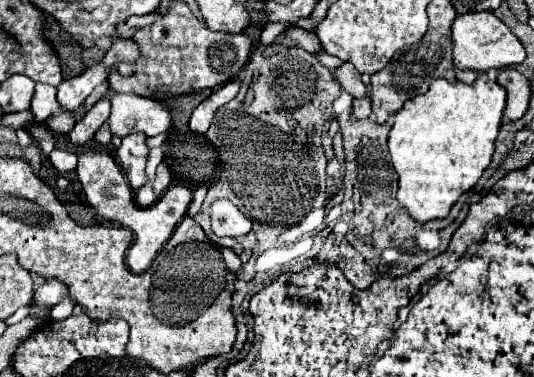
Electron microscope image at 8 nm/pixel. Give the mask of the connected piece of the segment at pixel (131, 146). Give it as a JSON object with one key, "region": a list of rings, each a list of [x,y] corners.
{"region":[[[130,134],[122,140],[122,146],[116,152],[118,156],[118,166],[124,172],[130,188],[138,192],[146,184],[146,156],[148,156],[148,146],[146,146],[146,136],[144,134]]]}

